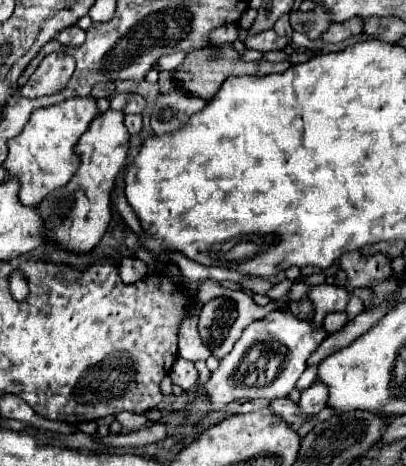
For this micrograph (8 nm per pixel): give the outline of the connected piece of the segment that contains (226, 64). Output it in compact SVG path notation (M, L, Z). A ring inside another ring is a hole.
M205 46L205 48L195 50L191 54L185 56L185 60L179 64L179 68L175 70L175 80L177 84L187 90L189 94L199 94L199 98L213 98L219 90L219 86L225 82L225 78L229 76L249 76L249 74L257 74L257 76L267 76L267 74L277 74L277 72L285 72L291 64L289 62L267 62L267 60L259 60L259 62L245 62L241 60L241 56L235 52L235 48L227 46L218 46L219 56L213 58L213 46Z

